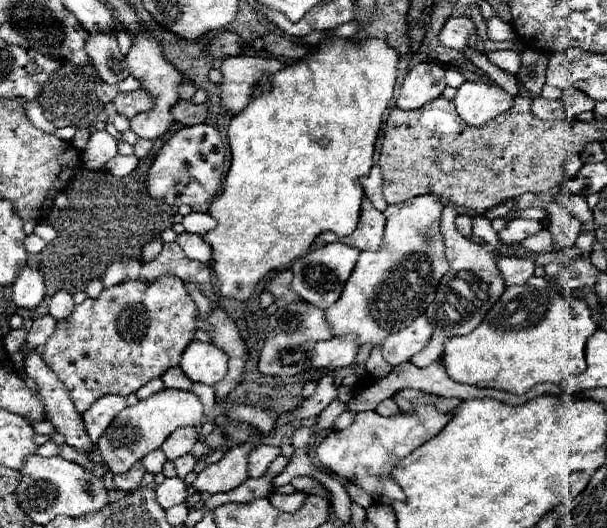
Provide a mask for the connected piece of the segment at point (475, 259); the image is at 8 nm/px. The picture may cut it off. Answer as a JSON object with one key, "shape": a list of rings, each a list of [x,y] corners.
{"shape":[[[445,204],[443,216],[441,216],[441,230],[445,236],[449,272],[441,278],[437,286],[435,302],[431,302],[431,306],[425,310],[427,318],[431,318],[433,336],[427,342],[427,346],[409,360],[417,368],[425,368],[433,364],[435,360],[439,360],[447,338],[463,336],[463,334],[469,334],[473,328],[477,328],[481,320],[485,318],[487,310],[501,298],[505,290],[505,282],[501,278],[501,272],[497,270],[497,258],[489,254],[487,250],[483,250],[481,244],[471,242],[465,236],[461,236],[455,230],[455,218],[457,218],[457,210],[451,204]]]}

